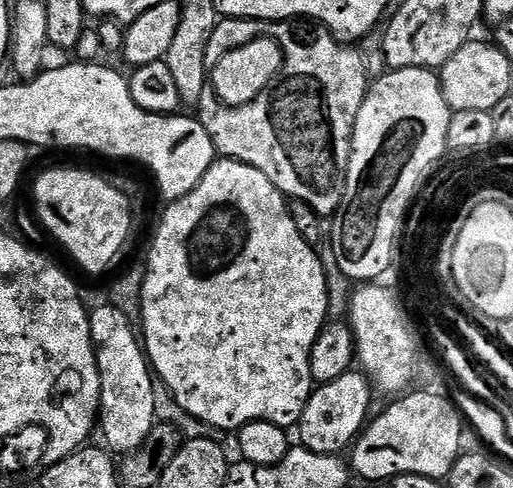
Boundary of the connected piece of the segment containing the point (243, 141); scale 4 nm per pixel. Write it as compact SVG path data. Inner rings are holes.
M220 18L219 24L213 29L213 37L209 37L209 49L205 49L205 61L208 65L214 65L221 61L223 57L231 50L237 49L239 46L245 45L247 42L253 42L259 36L267 36L275 39L283 50L283 67L278 75L265 90L260 93L252 103L241 105L240 107L227 107L215 95L213 90L208 89L205 93L201 93L201 101L197 108L197 118L199 124L207 130L209 137L213 141L216 152L222 158L235 159L238 163L245 165L253 165L253 169L261 169L261 173L265 173L265 177L269 177L269 181L273 181L273 185L278 191L282 191L284 196L290 197L292 200L300 199L305 201L319 216L334 216L336 212L342 208L343 199L347 195L347 170L349 169L349 157L351 156L351 138L353 137L353 129L357 121L357 113L361 109L361 105L367 96L367 88L369 86L369 78L367 79L367 63L363 60L363 55L358 51L358 46L348 45L346 42L340 41L322 25L312 25L307 21L272 21L270 19L228 19Z

